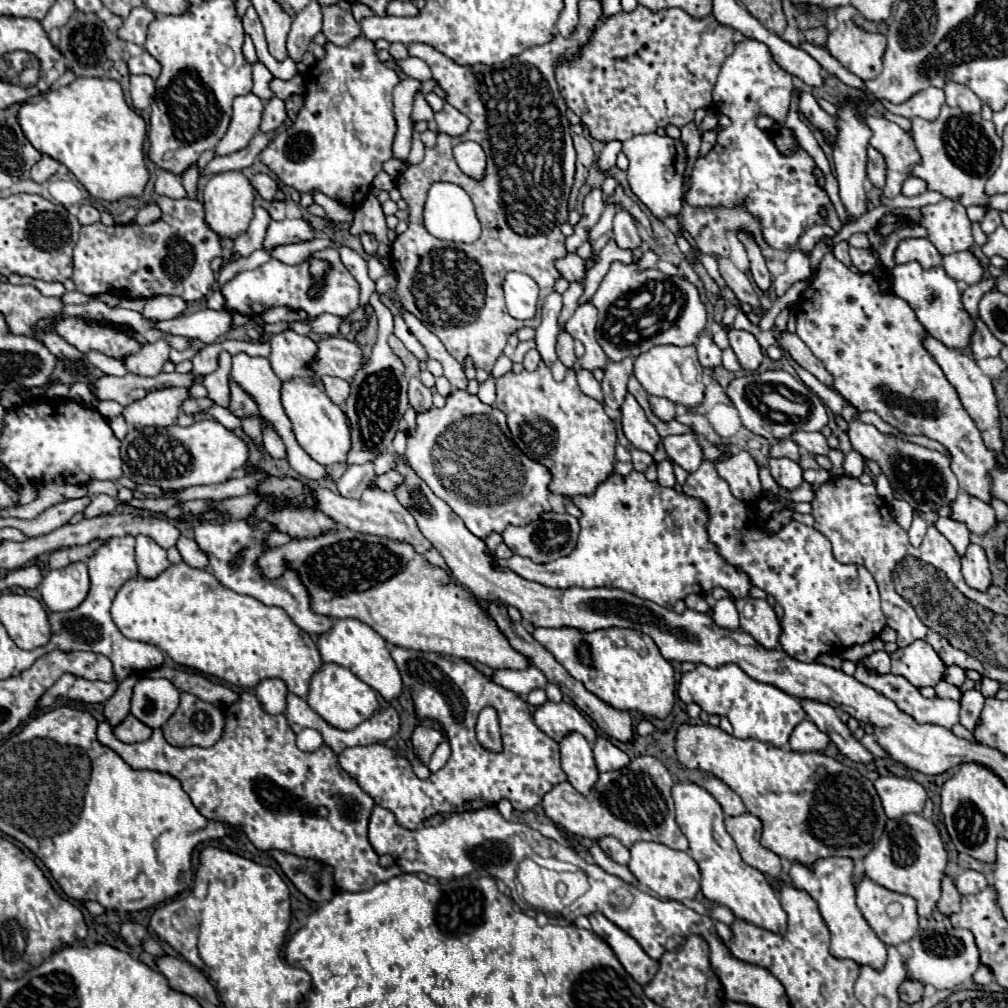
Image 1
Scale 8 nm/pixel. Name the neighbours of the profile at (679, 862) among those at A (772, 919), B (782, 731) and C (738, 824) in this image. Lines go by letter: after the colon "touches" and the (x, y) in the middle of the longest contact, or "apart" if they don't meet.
A: touches (698, 868)
B: apart
C: apart

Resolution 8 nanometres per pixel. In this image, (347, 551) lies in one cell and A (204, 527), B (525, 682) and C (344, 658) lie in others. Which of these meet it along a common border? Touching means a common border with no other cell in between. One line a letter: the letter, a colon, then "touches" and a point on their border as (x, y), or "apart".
A: touches (300, 580)
B: touches (514, 669)
C: touches (367, 625)

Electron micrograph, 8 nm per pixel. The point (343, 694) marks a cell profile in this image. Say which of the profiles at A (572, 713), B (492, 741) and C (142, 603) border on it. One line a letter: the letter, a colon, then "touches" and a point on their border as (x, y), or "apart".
A: apart
B: apart
C: touches (310, 679)

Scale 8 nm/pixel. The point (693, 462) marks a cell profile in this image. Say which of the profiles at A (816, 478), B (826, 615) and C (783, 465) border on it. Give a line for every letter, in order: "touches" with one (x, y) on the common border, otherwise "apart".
A: apart
B: touches (698, 467)
C: apart

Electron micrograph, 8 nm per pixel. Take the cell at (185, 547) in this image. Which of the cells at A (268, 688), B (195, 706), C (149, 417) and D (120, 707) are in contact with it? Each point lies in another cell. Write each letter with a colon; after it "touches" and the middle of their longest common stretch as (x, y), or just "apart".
A: apart
B: apart
C: apart
D: apart

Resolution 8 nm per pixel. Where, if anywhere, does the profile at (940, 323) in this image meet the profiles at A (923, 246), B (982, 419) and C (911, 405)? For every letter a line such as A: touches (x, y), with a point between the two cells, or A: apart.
A: touches (920, 264)
B: touches (948, 347)
C: touches (908, 304)

